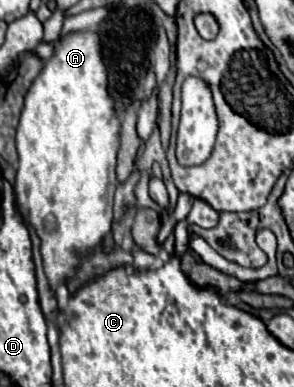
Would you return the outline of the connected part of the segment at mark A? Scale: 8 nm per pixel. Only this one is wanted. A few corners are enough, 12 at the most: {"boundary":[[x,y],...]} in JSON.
{"boundary":[[98,32],[24,96],[16,202],[52,284],[112,226],[120,118]]}

